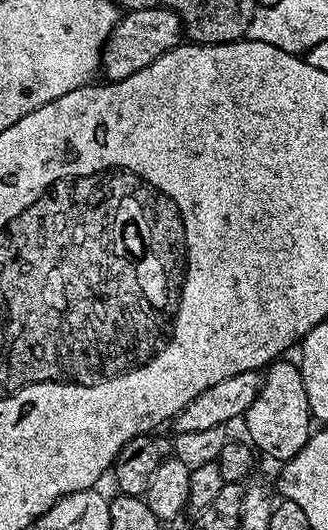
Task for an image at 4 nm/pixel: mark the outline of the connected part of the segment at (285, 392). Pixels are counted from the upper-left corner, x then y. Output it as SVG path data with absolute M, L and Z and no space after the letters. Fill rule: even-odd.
M289 358L274 360L264 369L261 389L245 412L243 425L249 431L248 443L258 453L270 456L278 462L286 462L295 458L310 438L311 417L307 406L307 390L303 390L303 378L300 367Z

